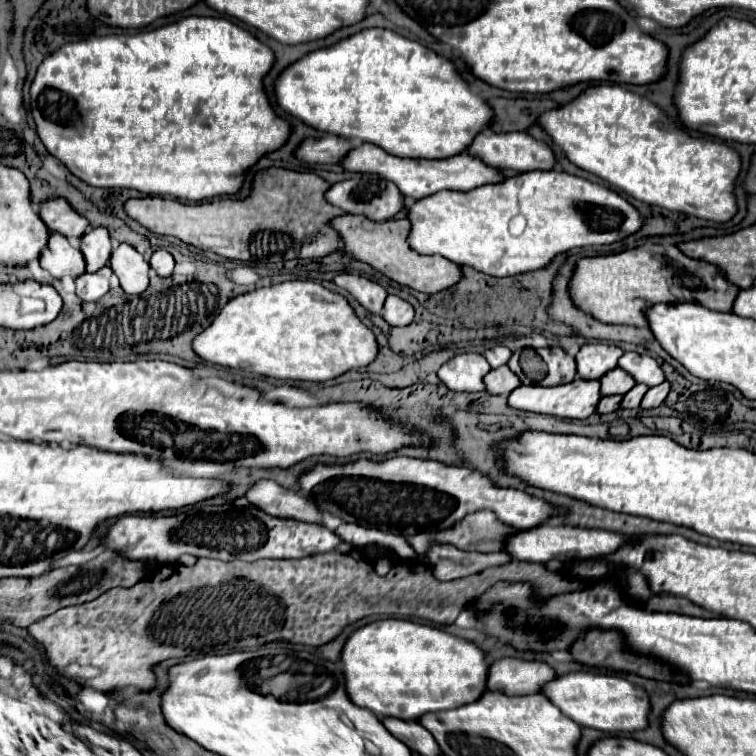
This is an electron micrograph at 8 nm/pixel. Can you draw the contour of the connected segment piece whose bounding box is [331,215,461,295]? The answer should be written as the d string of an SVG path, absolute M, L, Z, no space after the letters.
M343 215L343 217L337 217L335 223L331 225L341 233L345 241L345 249L343 249L345 253L373 265L383 275L387 275L389 279L401 285L409 285L415 291L433 295L433 293L451 289L461 281L461 267L457 263L447 261L443 257L425 257L409 247L407 243L409 231L411 231L409 219L391 219L391 221L379 223L361 215Z

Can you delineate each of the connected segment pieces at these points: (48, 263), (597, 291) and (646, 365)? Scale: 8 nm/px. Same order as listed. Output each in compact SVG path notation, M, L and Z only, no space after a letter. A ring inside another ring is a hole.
M49 233L47 247L39 255L39 263L45 271L49 271L55 279L61 277L79 277L85 273L83 265L83 253L79 253L77 247L73 247L67 237L59 233Z
M645 245L641 249L631 249L615 255L601 255L601 257L587 257L581 259L575 275L571 279L571 297L579 309L593 315L603 323L613 325L633 325L633 327L647 327L645 309L657 303L699 303L713 311L731 311L735 297L741 289L723 275L723 271L707 261L697 261L681 253L675 245Z
M625 353L619 359L619 367L625 369L637 383L645 383L649 387L655 387L665 381L663 369L659 363L649 357L649 355L639 355L639 353Z

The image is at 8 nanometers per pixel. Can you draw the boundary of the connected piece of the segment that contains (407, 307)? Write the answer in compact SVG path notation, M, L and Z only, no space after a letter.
M389 295L383 307L383 317L389 325L409 325L415 317L415 311L411 303L407 303L405 299L397 295Z

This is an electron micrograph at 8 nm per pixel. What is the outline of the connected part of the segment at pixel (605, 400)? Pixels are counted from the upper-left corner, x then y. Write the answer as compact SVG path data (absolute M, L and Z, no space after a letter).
M601 397L599 405L597 405L597 413L613 413L621 407L621 399L623 397Z

